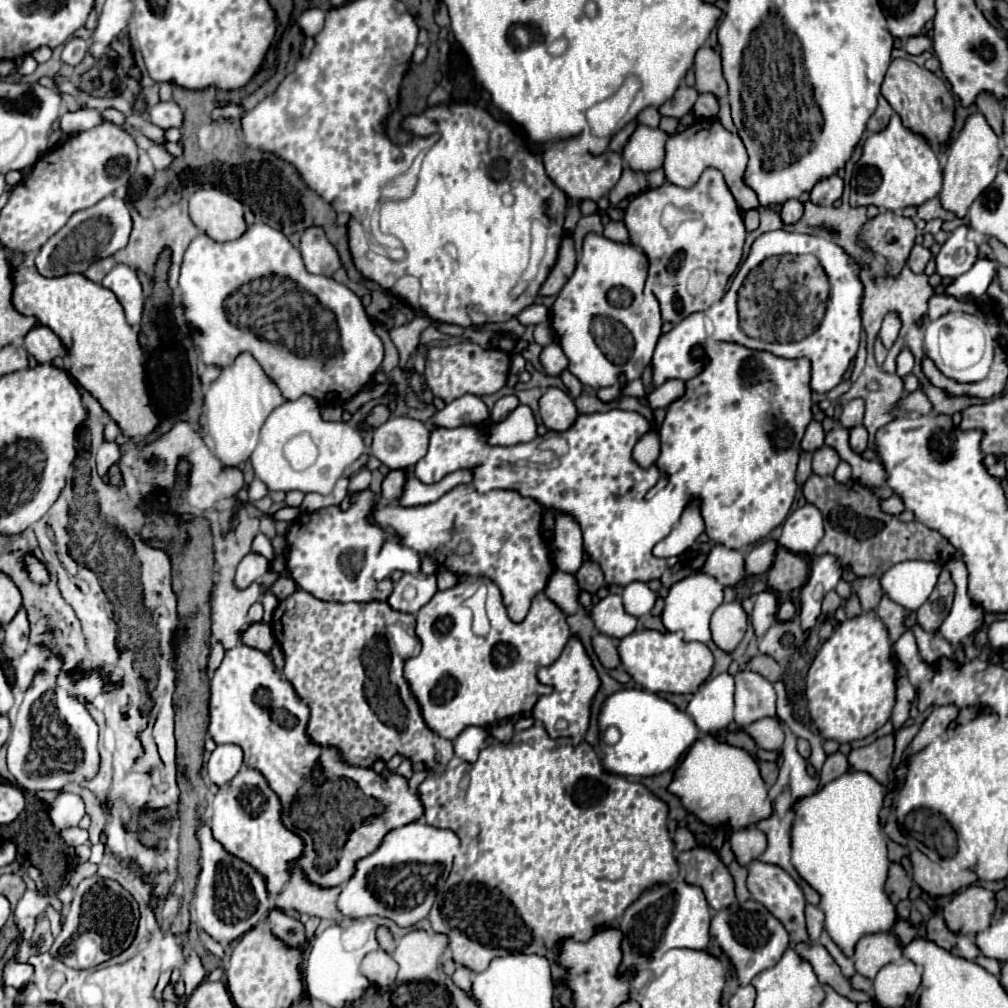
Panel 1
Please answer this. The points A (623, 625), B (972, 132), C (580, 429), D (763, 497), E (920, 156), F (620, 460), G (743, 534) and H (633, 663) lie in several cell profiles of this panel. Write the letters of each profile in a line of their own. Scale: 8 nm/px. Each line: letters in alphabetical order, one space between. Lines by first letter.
A
B
C F
D G
E
H

